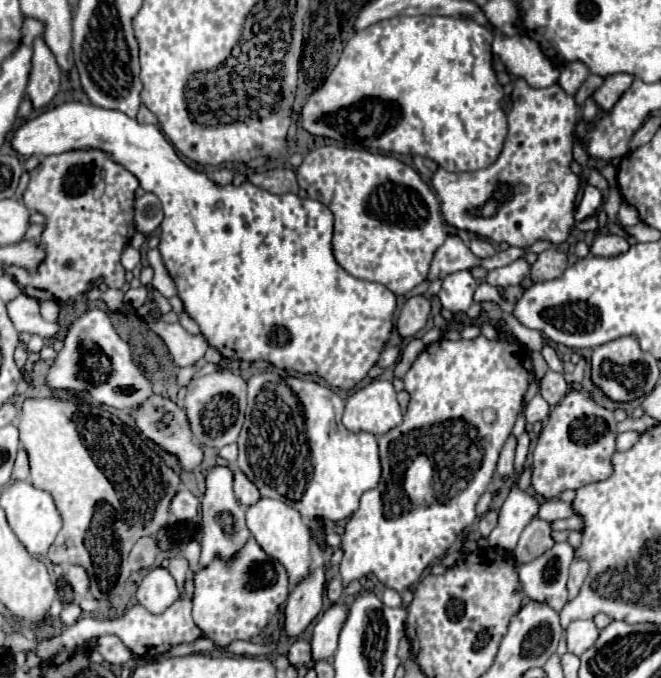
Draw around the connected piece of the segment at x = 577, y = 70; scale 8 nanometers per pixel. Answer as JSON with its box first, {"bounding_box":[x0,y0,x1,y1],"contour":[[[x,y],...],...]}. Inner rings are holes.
{"bounding_box":[558,61,588,95],"contour":[[[572,61],[572,63],[562,65],[558,85],[560,85],[568,95],[574,95],[574,93],[578,91],[578,87],[584,83],[586,77],[588,77],[588,67],[586,67],[584,63],[580,63],[580,61]]]}

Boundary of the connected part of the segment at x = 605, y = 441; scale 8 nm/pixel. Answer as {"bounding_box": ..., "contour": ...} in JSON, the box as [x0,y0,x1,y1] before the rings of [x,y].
{"bounding_box":[532,391,616,499],"contour":[[[568,391],[566,397],[552,407],[550,419],[538,437],[532,457],[532,487],[538,495],[554,499],[566,489],[580,489],[584,485],[608,479],[612,475],[616,437],[616,419],[610,409],[598,405],[586,391]]]}

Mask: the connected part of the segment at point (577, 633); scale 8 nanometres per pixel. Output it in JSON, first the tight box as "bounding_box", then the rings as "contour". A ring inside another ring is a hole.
{"bounding_box":[566,619,598,655],"contour":[[[576,619],[566,629],[566,647],[568,653],[582,655],[598,639],[598,629],[592,619]]]}

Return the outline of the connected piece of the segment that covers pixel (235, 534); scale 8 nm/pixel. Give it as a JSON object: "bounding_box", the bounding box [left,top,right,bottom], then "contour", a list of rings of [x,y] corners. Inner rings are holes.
{"bounding_box":[200,467,250,567],"contour":[[[216,467],[206,477],[206,493],[202,499],[202,557],[200,567],[208,567],[214,559],[232,561],[236,553],[248,543],[250,531],[244,521],[244,505],[236,499],[232,491],[232,469]]]}

